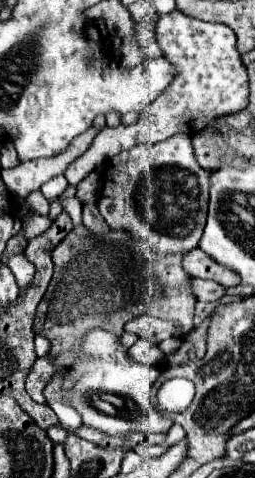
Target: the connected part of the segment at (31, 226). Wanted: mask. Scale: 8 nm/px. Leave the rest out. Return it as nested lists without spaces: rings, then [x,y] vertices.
[[[26,213],[22,218],[22,230],[27,238],[33,238],[35,235],[41,235],[49,225],[51,219],[47,215],[39,215],[39,213]]]

